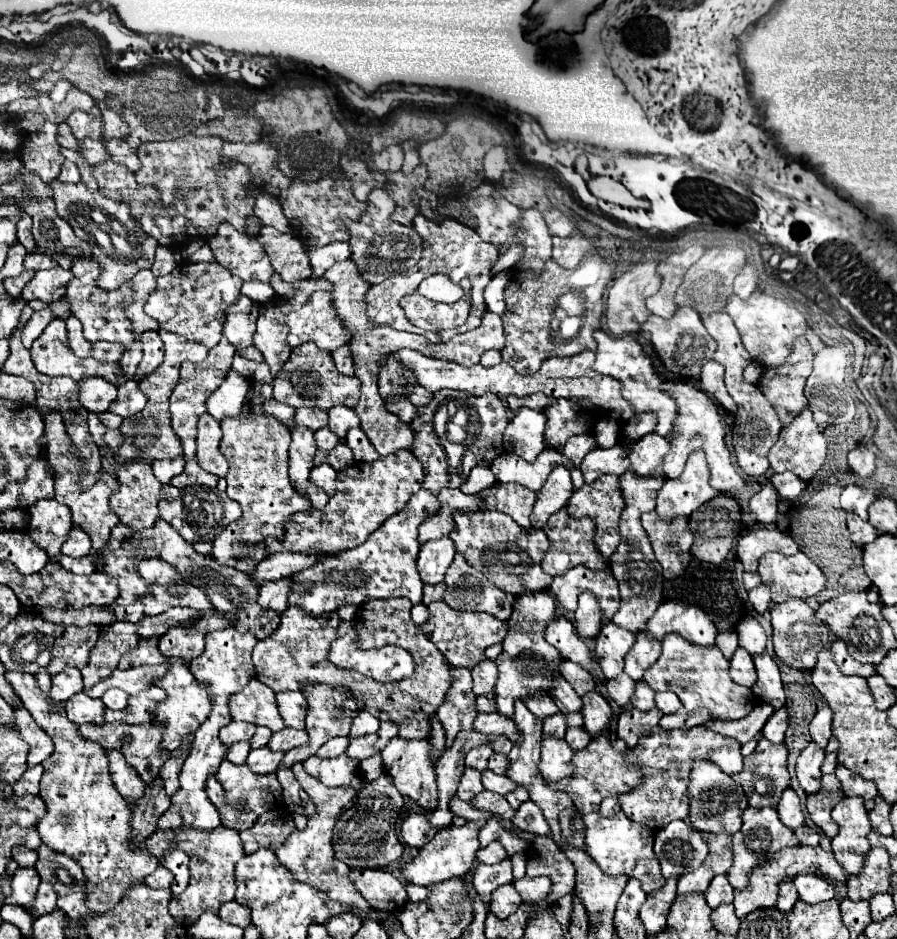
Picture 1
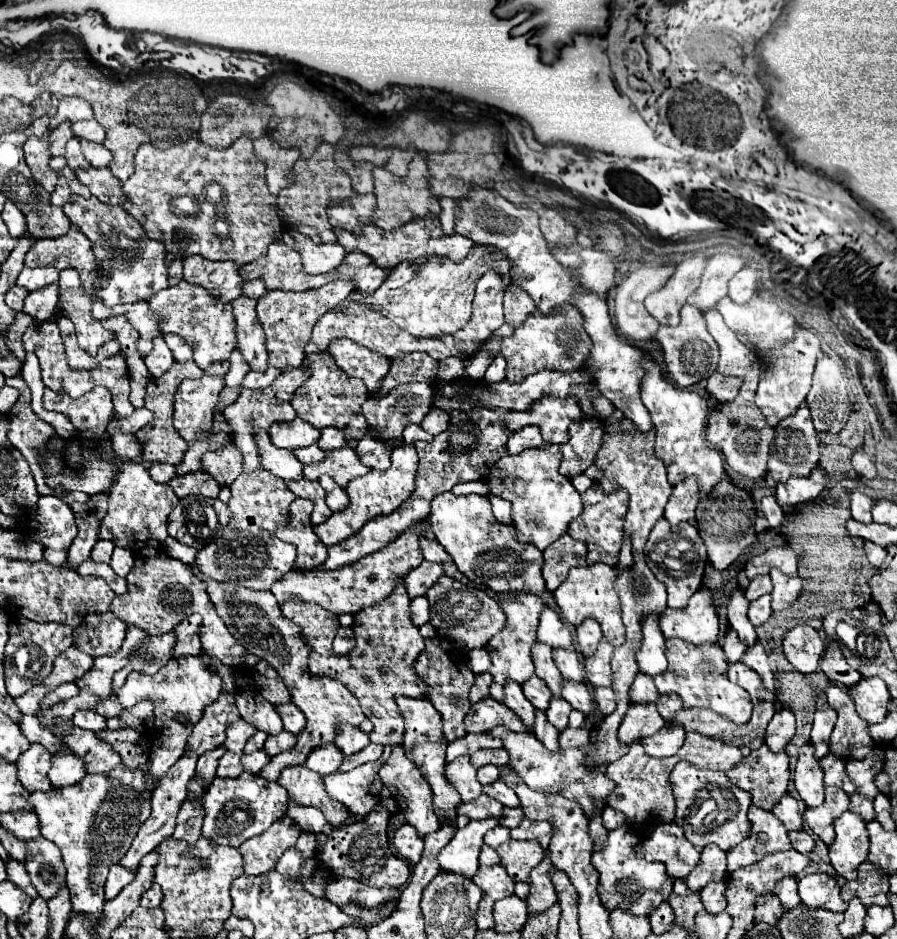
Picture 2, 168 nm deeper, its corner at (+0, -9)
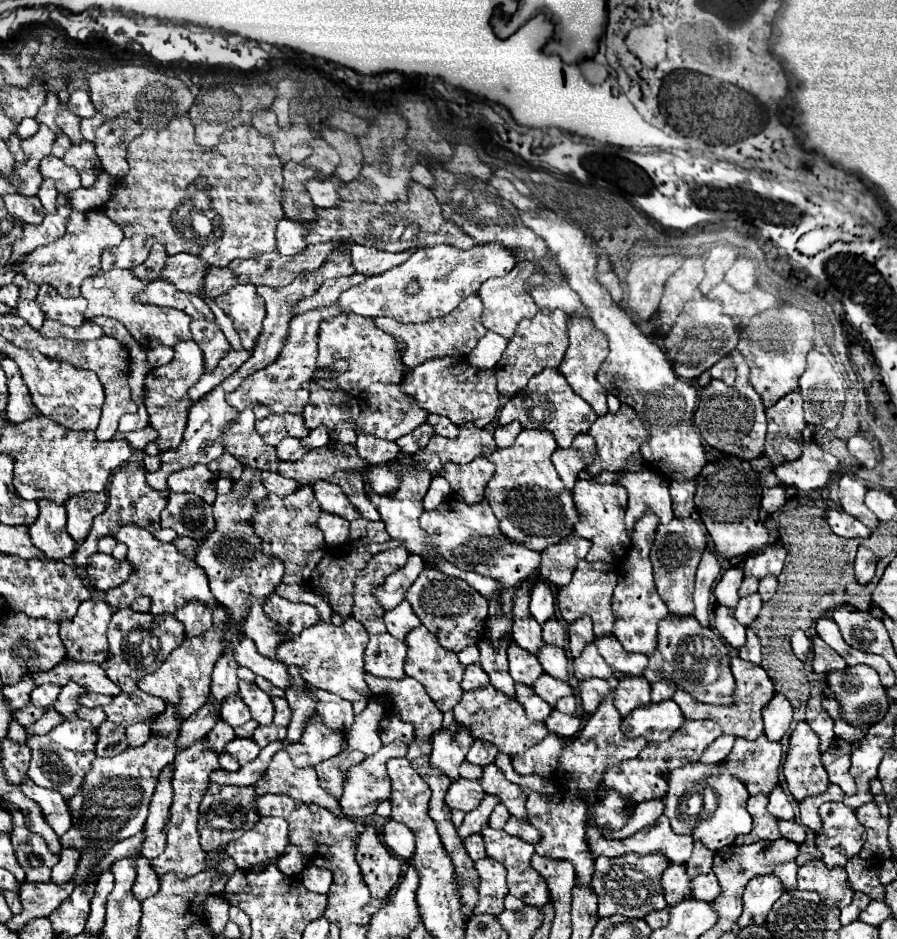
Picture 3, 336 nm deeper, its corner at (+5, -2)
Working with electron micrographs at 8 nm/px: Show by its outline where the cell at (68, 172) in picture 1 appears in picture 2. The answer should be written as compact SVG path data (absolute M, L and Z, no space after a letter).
M59 177L57 179L57 185L55 185L55 191L51 193L51 203L57 205L57 207L63 207L71 197L71 191L69 191L69 185L67 185L67 179L65 177Z

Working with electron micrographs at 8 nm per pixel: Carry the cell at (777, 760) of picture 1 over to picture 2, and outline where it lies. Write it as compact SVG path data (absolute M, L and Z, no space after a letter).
M761 745L759 749L751 751L749 757L743 757L737 767L733 767L727 777L731 779L733 785L739 789L745 789L753 797L753 805L771 811L773 805L787 793L787 783L789 783L789 757L785 751L773 753L767 745Z

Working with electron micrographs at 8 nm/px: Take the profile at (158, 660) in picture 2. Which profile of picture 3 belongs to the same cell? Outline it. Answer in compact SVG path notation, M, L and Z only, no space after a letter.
M124 608L112 616L108 640L110 652L106 660L106 676L114 684L120 684L122 692L134 692L136 680L148 672L156 672L156 668L160 668L170 652L184 640L184 628L180 628L180 622L176 622L174 616L148 616L134 612L132 608Z

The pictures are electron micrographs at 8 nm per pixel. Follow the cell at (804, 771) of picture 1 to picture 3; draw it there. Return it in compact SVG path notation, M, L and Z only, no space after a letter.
M800 722L792 736L790 748L784 762L784 778L794 800L800 802L806 796L818 796L828 788L828 776L820 762L820 740L806 722Z

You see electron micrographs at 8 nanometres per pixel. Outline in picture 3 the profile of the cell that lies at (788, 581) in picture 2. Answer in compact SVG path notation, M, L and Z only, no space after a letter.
M768 574L766 578L762 578L762 580L760 580L760 588L758 588L758 592L760 592L762 600L764 600L764 602L768 602L768 600L774 596L776 588L778 588L778 578Z

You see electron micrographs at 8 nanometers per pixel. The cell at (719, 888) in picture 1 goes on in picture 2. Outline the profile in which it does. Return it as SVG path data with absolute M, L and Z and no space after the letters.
M707 883L703 889L701 889L701 901L705 905L705 909L709 913L721 913L725 911L725 883Z

